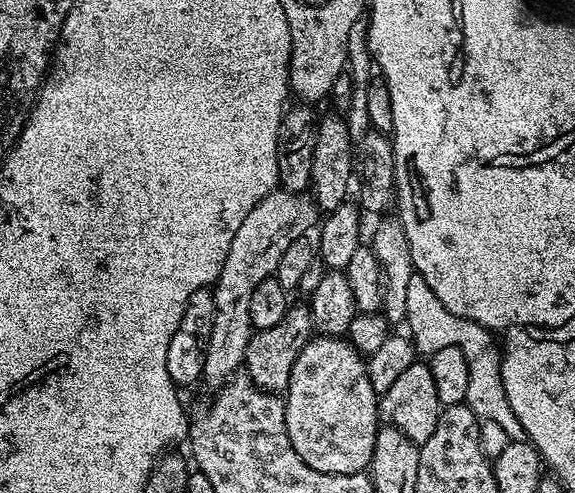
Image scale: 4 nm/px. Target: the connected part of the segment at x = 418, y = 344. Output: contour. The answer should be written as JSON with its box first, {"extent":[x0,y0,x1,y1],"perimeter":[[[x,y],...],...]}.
{"extent":[405,275,525,440],"perimeter":[[[418,275],[409,279],[405,307],[407,308],[405,325],[411,328],[409,336],[414,341],[416,350],[434,351],[441,347],[457,347],[465,355],[465,363],[469,363],[469,389],[466,404],[470,405],[476,418],[499,423],[508,433],[510,440],[524,440],[525,434],[521,423],[517,415],[513,415],[509,407],[509,399],[505,399],[503,380],[499,374],[501,349],[492,330],[485,328],[484,325],[478,325],[467,317],[458,317],[450,313],[437,299],[437,295],[433,295],[425,279]]]}

